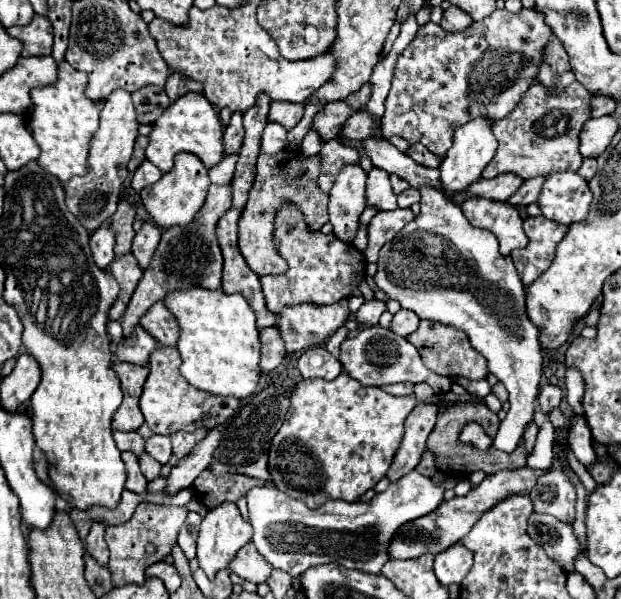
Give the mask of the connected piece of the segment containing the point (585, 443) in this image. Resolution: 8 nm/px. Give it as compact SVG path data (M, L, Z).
M574 414L570 418L570 430L568 430L568 446L570 450L574 452L574 456L584 464L592 464L592 460L596 460L596 454L594 454L594 448L592 448L592 436L590 436L590 428L584 420L584 416L578 416Z

